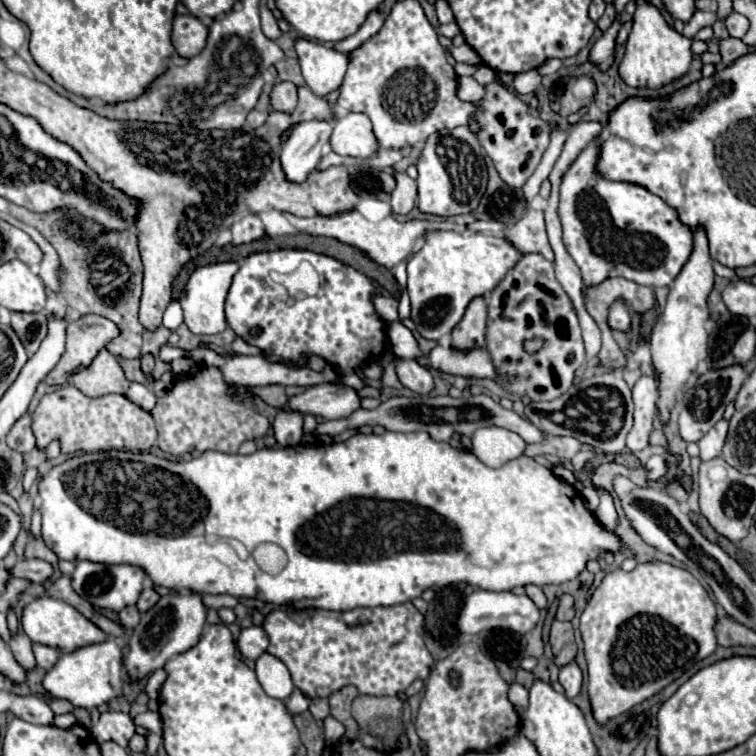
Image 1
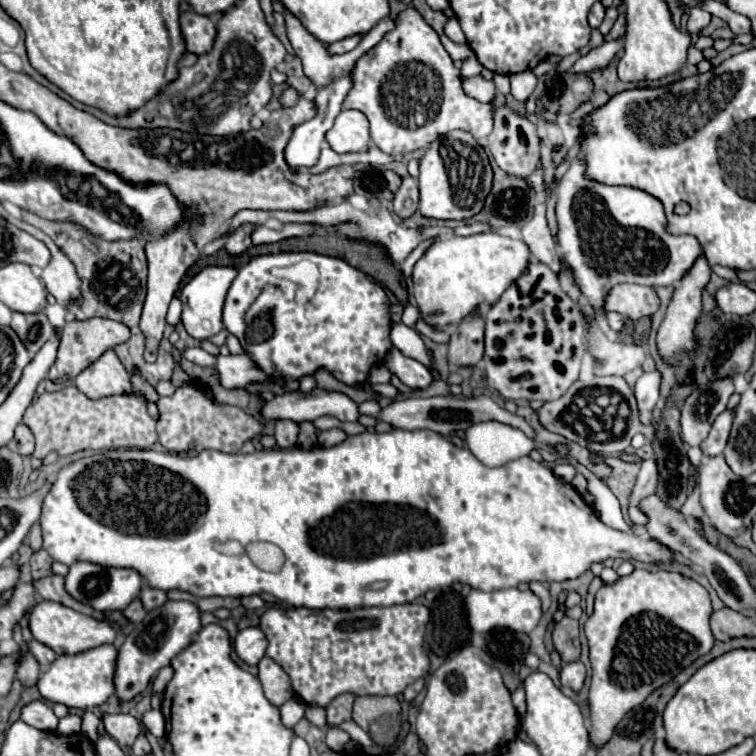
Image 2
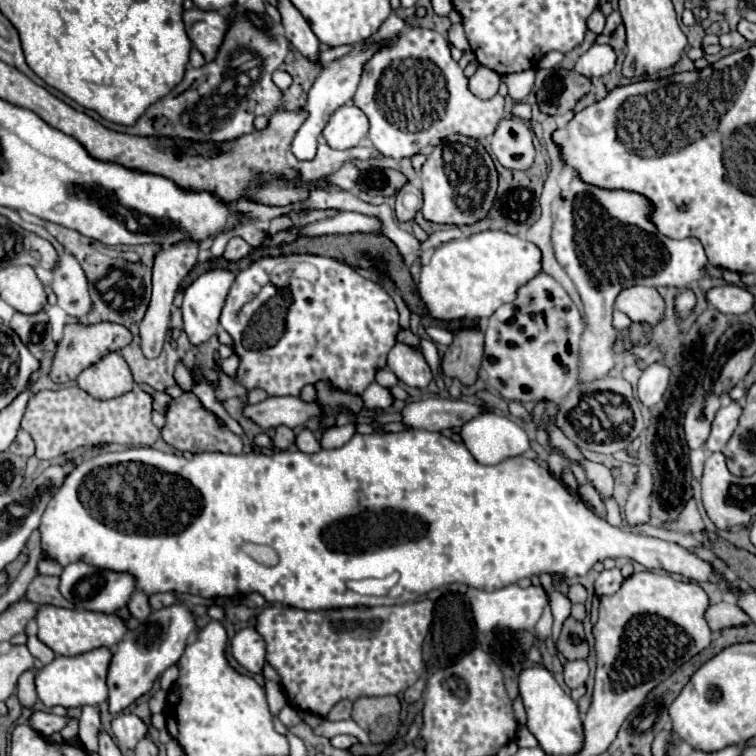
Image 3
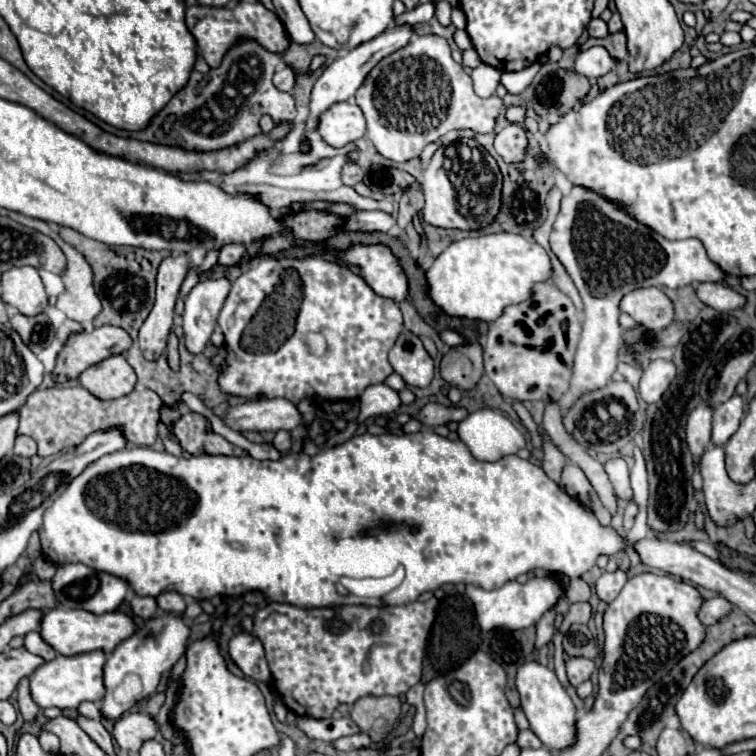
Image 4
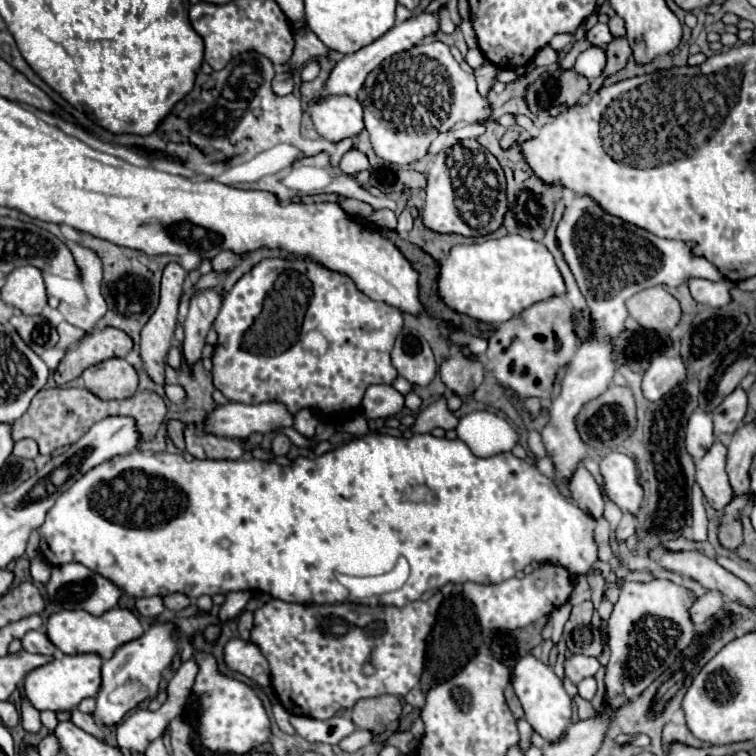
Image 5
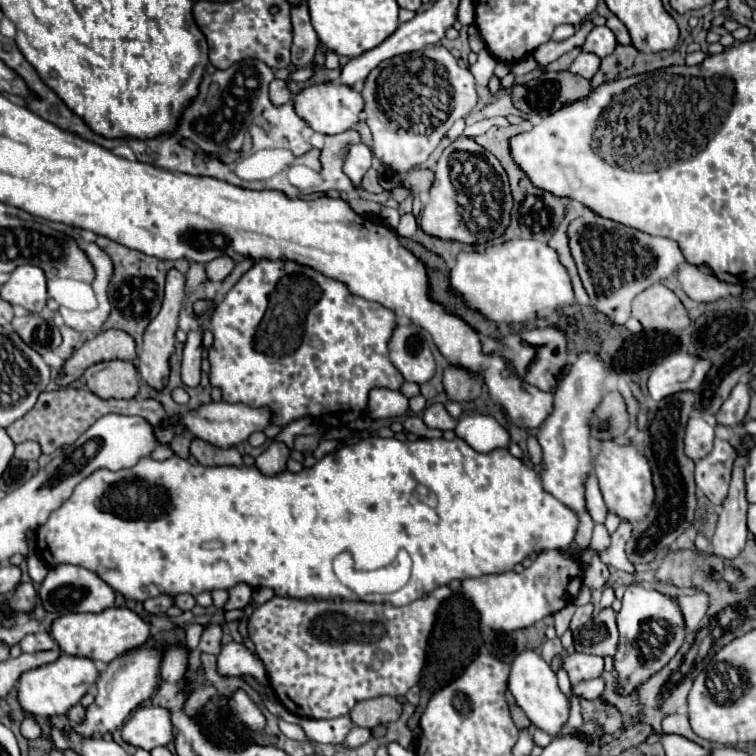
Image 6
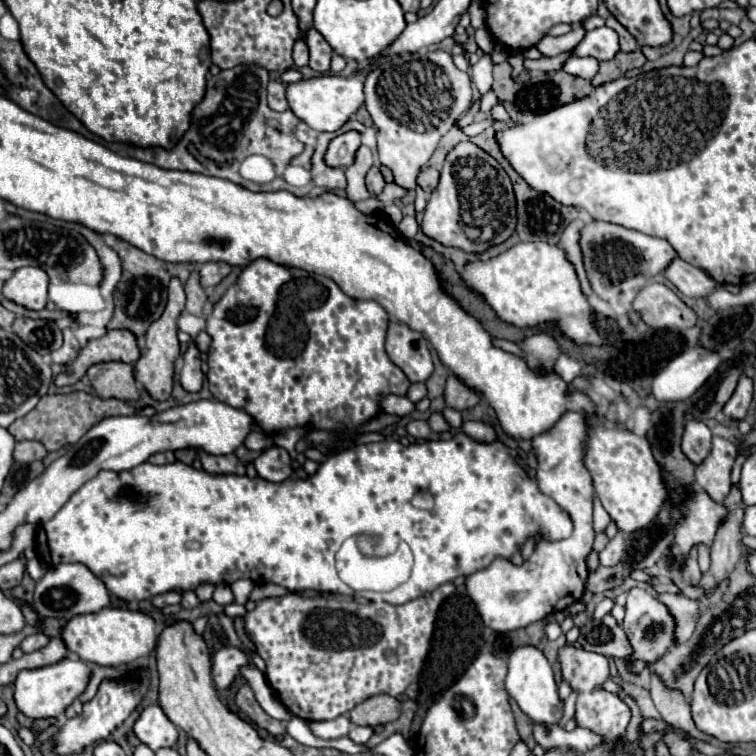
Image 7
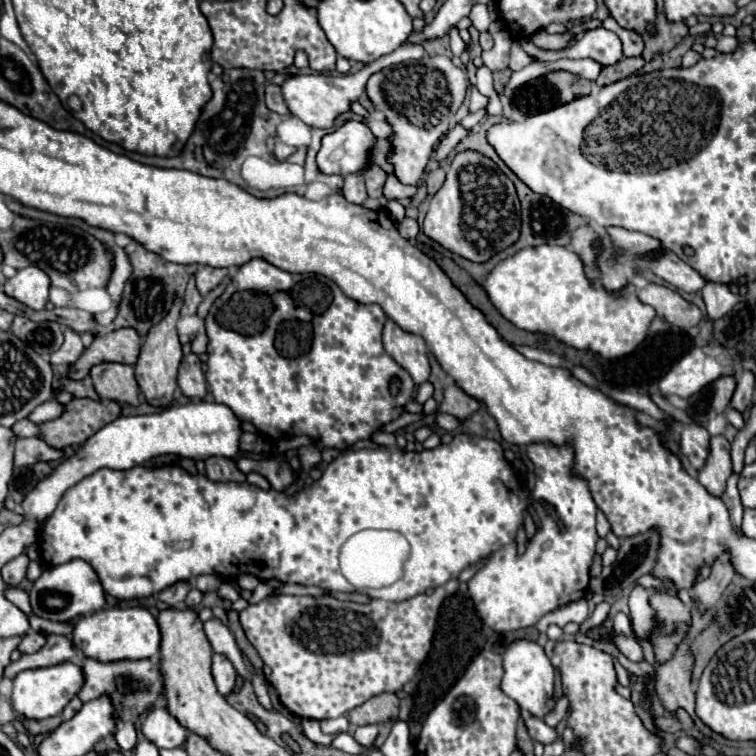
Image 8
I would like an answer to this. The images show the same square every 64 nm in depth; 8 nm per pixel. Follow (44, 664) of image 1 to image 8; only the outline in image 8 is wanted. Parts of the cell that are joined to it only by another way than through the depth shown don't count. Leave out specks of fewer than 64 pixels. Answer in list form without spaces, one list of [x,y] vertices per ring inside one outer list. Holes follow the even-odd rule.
[[[28,632],[28,634],[22,638],[22,642],[20,642],[18,650],[20,650],[22,654],[32,654],[32,652],[40,650],[44,644],[46,644],[44,634],[38,634],[38,632]]]

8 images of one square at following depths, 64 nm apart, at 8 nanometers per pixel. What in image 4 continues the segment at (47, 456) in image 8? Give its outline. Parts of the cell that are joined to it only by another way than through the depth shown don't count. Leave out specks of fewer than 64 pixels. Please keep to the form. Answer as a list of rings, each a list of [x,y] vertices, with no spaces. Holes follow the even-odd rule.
[[[18,436],[16,444],[14,444],[14,454],[32,458],[36,454],[36,442],[32,438],[28,438],[28,436]]]

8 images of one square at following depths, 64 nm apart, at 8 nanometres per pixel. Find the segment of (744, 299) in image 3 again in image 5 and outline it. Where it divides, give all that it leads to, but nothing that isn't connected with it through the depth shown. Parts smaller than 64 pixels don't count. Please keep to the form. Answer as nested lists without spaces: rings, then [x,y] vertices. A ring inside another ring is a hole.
[[[692,278],[688,280],[692,298],[700,304],[712,306],[712,308],[722,308],[724,304],[728,304],[730,298],[730,288],[732,284],[722,280],[722,282],[710,282],[710,280],[702,280],[702,278]]]

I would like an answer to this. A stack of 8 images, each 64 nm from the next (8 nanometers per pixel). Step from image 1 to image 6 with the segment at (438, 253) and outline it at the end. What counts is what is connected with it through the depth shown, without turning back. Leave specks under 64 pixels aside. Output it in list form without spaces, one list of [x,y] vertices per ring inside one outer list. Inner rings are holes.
[[[514,238],[484,250],[458,252],[448,280],[452,292],[462,298],[466,308],[480,312],[496,324],[522,324],[536,318],[540,310],[554,310],[574,300],[566,268],[558,262],[556,252],[538,240]]]

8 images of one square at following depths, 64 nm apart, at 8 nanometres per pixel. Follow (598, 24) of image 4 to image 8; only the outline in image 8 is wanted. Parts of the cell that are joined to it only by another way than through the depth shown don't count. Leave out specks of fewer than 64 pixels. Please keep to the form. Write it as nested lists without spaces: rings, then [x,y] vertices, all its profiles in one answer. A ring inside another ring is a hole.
[[[600,26],[596,30],[584,32],[584,36],[574,46],[562,50],[560,56],[564,56],[564,58],[594,58],[602,66],[610,66],[622,58],[622,42],[614,32]]]

